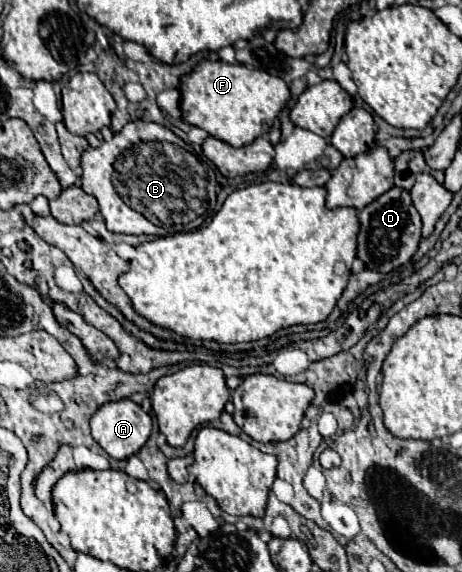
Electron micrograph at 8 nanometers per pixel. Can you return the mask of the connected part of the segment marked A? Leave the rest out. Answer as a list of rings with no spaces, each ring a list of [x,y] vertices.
[[[120,399],[114,403],[104,403],[94,417],[90,419],[90,429],[92,429],[92,437],[96,439],[96,443],[114,459],[128,459],[130,455],[134,455],[150,437],[152,433],[152,419],[150,415],[136,405],[130,399]]]

